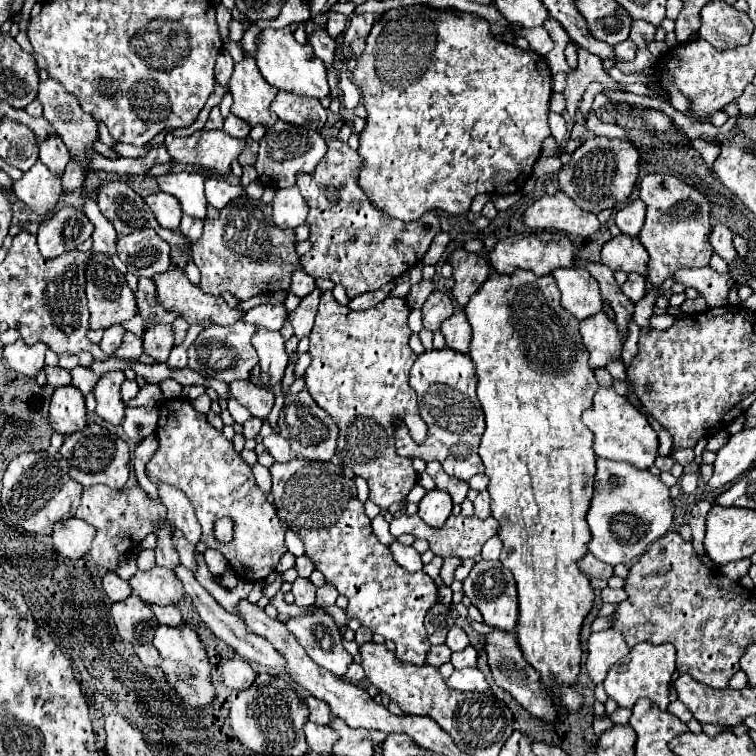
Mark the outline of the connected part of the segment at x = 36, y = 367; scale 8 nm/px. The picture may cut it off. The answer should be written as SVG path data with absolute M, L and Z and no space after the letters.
M21 338L9 346L5 346L5 360L11 370L21 372L23 376L35 378L45 362L47 346L43 344L25 344Z

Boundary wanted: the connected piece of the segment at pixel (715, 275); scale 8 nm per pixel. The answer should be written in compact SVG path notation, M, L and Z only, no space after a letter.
M709 266L707 268L677 270L673 276L675 283L699 290L699 294L707 298L709 308L717 308L717 306L727 304L729 290L737 284L737 280L731 274L719 274L719 272L711 270Z

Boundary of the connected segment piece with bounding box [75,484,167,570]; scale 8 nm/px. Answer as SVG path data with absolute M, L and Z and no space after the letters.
M99 484L99 486L93 486L93 488L83 488L81 504L79 504L75 516L83 518L85 522L89 522L97 530L93 544L91 544L91 550L89 550L91 558L99 566L103 566L107 570L115 570L119 556L137 548L139 542L147 534L155 532L153 520L165 518L165 514L167 514L165 506L159 500L149 500L147 494L139 486L113 490L113 488Z

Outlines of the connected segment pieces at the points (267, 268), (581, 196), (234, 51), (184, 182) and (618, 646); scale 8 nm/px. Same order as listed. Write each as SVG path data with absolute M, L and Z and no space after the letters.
M243 194L221 208L219 218L205 220L203 236L193 246L193 262L201 270L201 290L215 296L231 292L239 300L289 290L291 274L301 268L295 244L295 230L275 226L269 204Z
M587 138L571 156L571 162L559 170L559 190L565 192L579 208L599 214L605 208L615 208L625 202L639 176L639 152L631 142L613 138Z
M227 38L223 41L223 44L225 44L223 45L224 49L229 52L235 63L238 63L243 59L243 49L239 43Z
M177 172L157 176L157 184L161 192L175 196L181 202L181 208L187 216L205 218L207 200L203 194L203 176L199 172Z
M601 630L601 632L593 632L589 636L589 646L587 646L587 672L589 678L599 684L605 680L609 668L619 662L621 658L625 658L629 654L629 646L623 640L623 636L613 630Z

